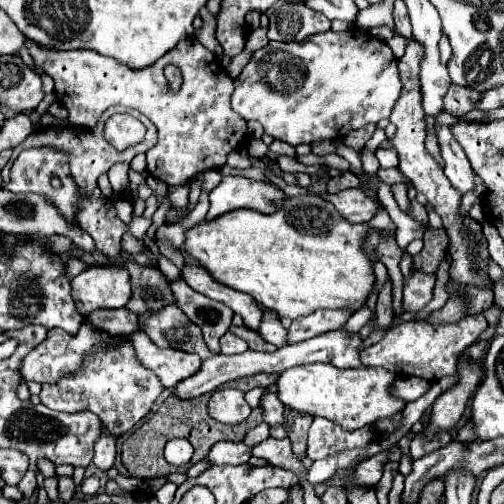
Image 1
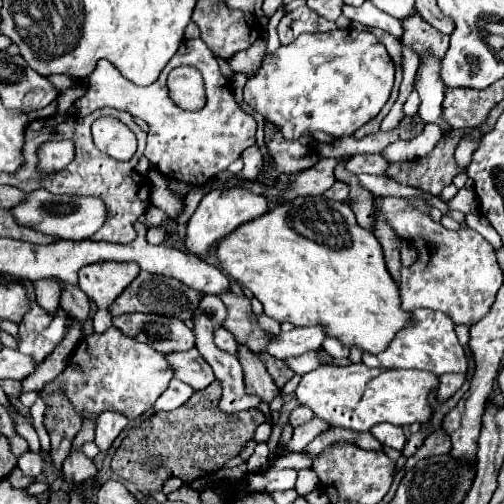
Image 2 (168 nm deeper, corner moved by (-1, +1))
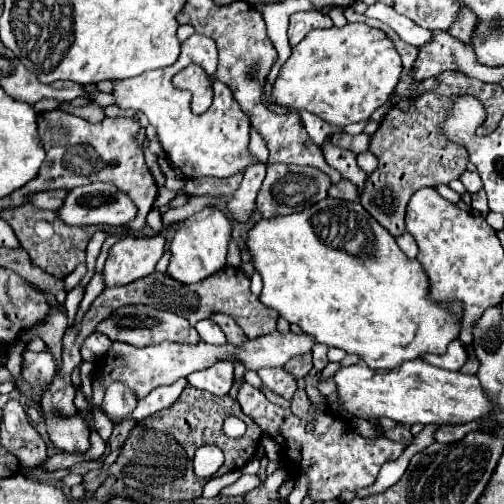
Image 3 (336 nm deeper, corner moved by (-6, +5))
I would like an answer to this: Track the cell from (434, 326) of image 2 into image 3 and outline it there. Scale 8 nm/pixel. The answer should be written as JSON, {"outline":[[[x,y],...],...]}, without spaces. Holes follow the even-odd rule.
{"outline":[[[454,340],[454,342],[450,342],[446,354],[442,354],[442,356],[436,356],[436,354],[432,356],[432,354],[428,354],[428,356],[424,356],[422,360],[426,360],[426,362],[432,364],[432,366],[444,368],[444,370],[460,370],[460,366],[466,362],[466,350],[464,350],[464,346],[460,344],[460,340]]]}

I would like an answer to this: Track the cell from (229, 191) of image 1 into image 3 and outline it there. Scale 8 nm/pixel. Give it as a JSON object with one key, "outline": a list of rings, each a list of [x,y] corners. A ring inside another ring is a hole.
{"outline":[[[204,208],[180,224],[180,232],[176,230],[174,240],[170,242],[170,264],[166,274],[180,284],[202,282],[204,278],[216,274],[226,266],[226,248],[232,234],[232,224],[222,210]]]}

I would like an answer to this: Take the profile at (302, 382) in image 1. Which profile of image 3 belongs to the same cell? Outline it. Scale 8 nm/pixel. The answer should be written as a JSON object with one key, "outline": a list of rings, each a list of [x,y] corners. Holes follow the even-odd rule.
{"outline":[[[424,360],[406,362],[394,372],[376,372],[366,366],[366,362],[340,368],[334,376],[338,384],[338,396],[342,406],[358,418],[390,418],[398,424],[412,426],[416,422],[428,424],[468,424],[488,416],[494,408],[492,400],[486,396],[478,376],[468,376],[460,372],[450,372],[436,368]]]}

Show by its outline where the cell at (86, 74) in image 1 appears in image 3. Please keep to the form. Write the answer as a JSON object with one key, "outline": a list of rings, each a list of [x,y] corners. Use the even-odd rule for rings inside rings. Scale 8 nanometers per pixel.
{"outline":[[[192,34],[186,42],[182,42],[182,54],[172,66],[144,72],[134,78],[116,80],[114,82],[114,98],[122,110],[140,110],[146,114],[150,124],[158,130],[158,138],[174,166],[178,166],[186,178],[214,176],[214,178],[230,178],[234,174],[244,174],[244,170],[258,162],[256,156],[248,150],[250,140],[250,122],[246,114],[236,106],[232,98],[232,90],[214,78],[218,64],[218,50],[212,38]],[[198,64],[208,72],[214,90],[214,102],[204,114],[194,114],[190,110],[190,92],[178,90],[172,84],[172,76],[182,68]]]}

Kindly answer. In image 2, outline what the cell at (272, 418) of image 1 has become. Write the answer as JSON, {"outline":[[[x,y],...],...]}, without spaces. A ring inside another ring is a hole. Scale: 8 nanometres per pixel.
{"outline":[[[239,346],[237,356],[243,366],[243,374],[245,374],[245,392],[261,398],[261,402],[265,404],[271,404],[271,400],[279,394],[279,388],[275,386],[273,378],[267,374],[257,354],[247,350],[247,346]]]}

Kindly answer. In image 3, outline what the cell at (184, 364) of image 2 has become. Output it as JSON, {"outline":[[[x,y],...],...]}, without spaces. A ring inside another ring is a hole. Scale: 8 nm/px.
{"outline":[[[218,362],[216,366],[212,366],[212,370],[190,374],[188,384],[206,390],[214,396],[226,396],[232,388],[232,376],[234,376],[234,366],[228,366],[228,362]]]}

